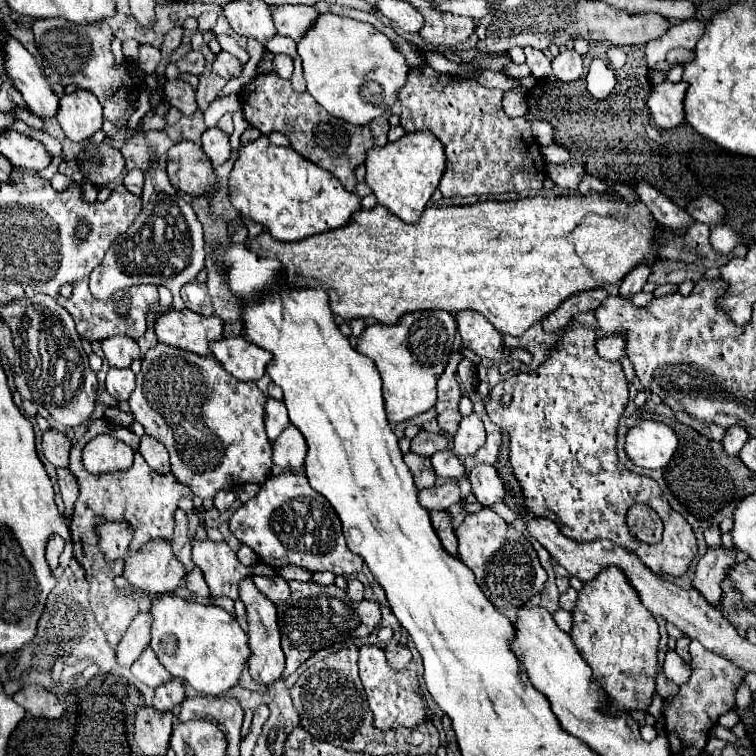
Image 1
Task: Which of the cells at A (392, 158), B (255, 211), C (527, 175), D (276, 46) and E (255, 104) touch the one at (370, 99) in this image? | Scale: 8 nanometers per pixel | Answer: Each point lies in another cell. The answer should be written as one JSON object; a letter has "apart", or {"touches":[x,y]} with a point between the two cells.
{"A":"apart","B":"apart","C":{"touches":[403,83]},"D":{"touches":[296,49]},"E":{"touches":[343,118]}}

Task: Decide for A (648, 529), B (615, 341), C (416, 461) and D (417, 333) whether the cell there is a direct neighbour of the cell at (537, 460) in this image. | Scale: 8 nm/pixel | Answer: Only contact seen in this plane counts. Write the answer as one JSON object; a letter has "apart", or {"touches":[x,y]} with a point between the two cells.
{"A":{"touches":[655,512]},"B":{"touches":[600,356]},"C":"apart","D":"apart"}

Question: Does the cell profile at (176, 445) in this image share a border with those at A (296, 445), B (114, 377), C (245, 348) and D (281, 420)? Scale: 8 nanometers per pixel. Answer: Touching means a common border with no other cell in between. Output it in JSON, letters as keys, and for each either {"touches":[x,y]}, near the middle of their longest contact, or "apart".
{"A":{"touches":[272,454]},"B":{"touches":[133,389]},"C":{"touches":[230,372]},"D":{"touches":[264,422]}}

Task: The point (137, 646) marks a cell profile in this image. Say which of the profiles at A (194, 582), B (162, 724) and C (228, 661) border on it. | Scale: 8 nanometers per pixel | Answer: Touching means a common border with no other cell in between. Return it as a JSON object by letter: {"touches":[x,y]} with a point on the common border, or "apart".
{"A":"apart","B":"apart","C":{"touches":[150,628]}}

